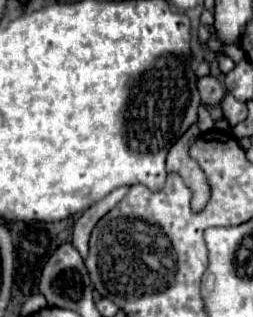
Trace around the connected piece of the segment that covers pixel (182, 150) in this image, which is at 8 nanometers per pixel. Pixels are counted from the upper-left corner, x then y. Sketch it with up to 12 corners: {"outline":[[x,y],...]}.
{"outline":[[190,126],[170,148],[166,170],[194,192],[194,210],[210,198],[206,176],[190,158],[200,128]]}

